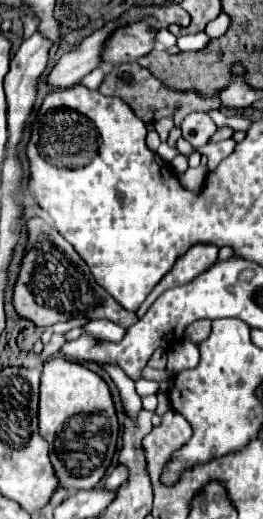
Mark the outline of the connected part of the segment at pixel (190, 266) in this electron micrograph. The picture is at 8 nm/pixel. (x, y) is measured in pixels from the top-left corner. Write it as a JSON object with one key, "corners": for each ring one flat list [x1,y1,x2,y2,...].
{"corners":[[194,245,190,247,188,253,184,253,176,265,172,267,172,271,152,289,152,293,146,297,146,301,140,305,140,309,136,311,138,317,142,317,150,305,168,289,172,287,180,287,180,285,186,285,190,283,190,279,196,279,198,275,202,275,202,271,210,269,218,259,218,247,212,247,212,245]]}

